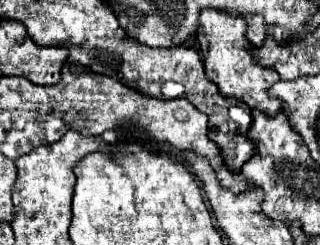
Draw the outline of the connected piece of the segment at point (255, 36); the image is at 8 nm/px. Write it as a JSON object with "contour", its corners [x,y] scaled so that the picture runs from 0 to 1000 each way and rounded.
{"contour":[[[781,65],[775,73],[775,122],[769,122],[769,163],[788,180],[788,188],[819,188],[825,180],[825,155],[831,155],[831,114],[819,114],[825,90],[819,73],[806,65]]]}

